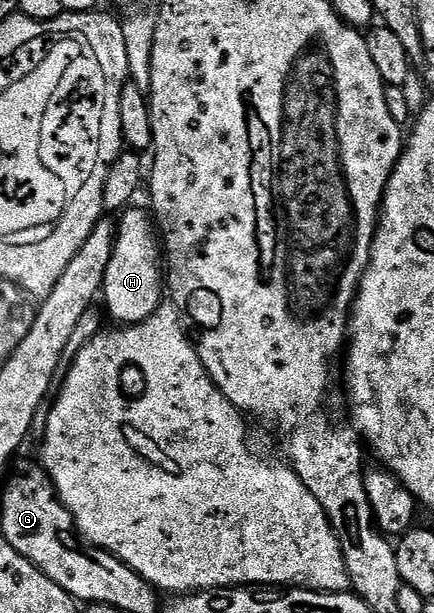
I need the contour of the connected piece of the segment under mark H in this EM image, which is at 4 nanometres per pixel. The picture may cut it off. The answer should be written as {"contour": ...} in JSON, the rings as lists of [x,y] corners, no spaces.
{"contour":[[[131,207],[121,213],[122,220],[117,223],[118,237],[114,240],[112,262],[108,262],[108,274],[102,283],[101,295],[106,296],[105,311],[119,325],[139,324],[156,311],[164,302],[164,264],[160,259],[160,236],[155,221],[149,211]]]}

